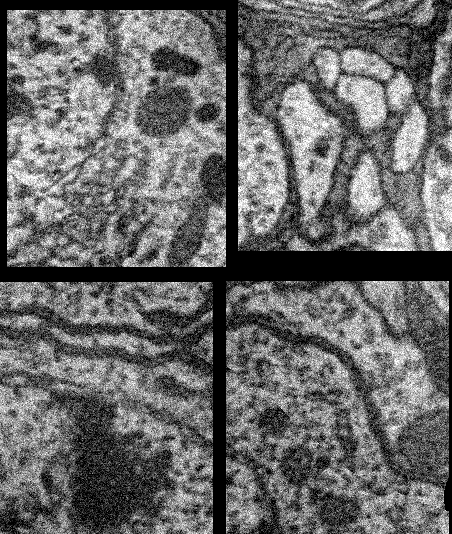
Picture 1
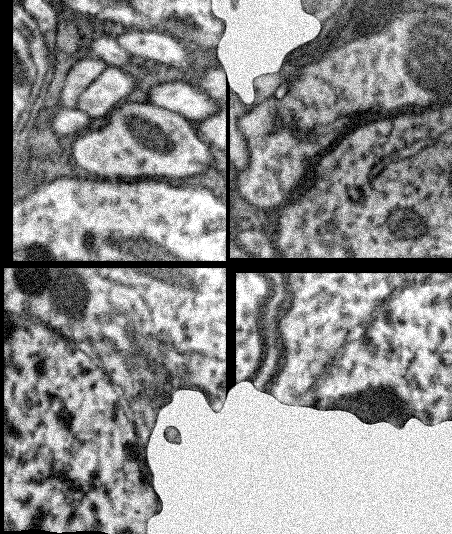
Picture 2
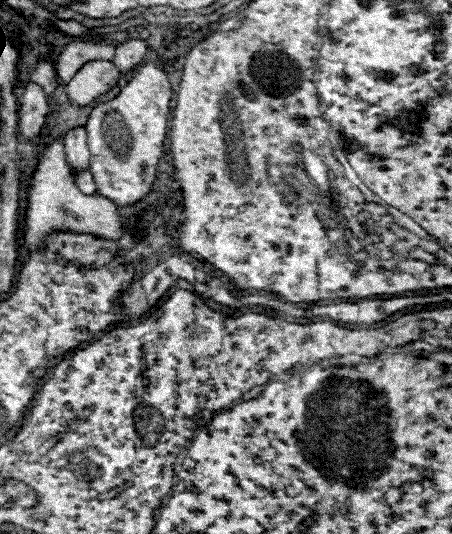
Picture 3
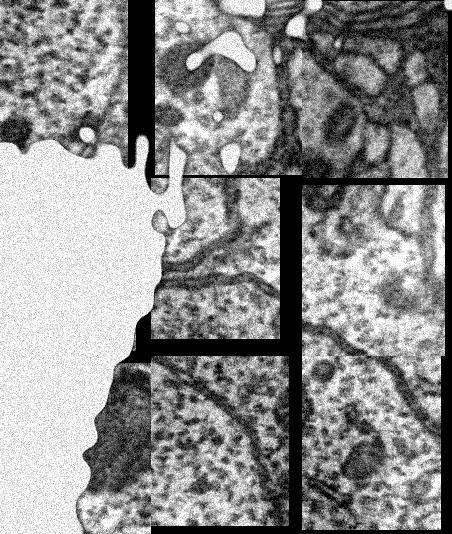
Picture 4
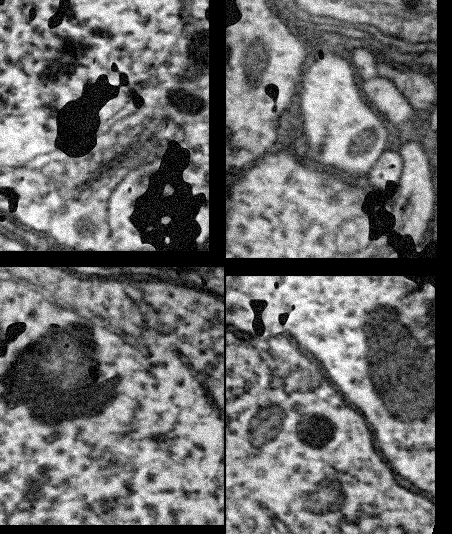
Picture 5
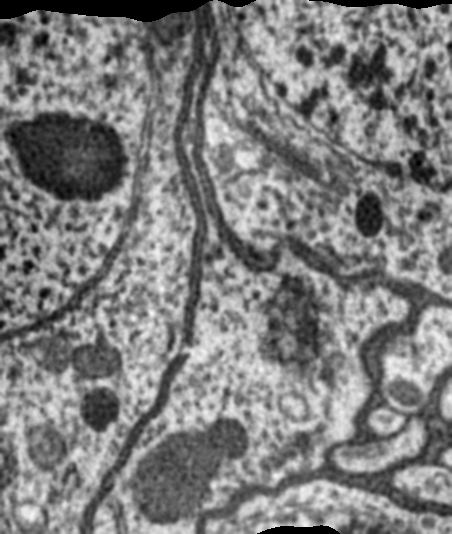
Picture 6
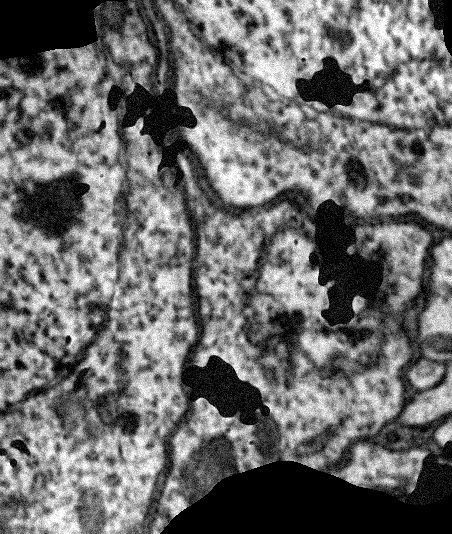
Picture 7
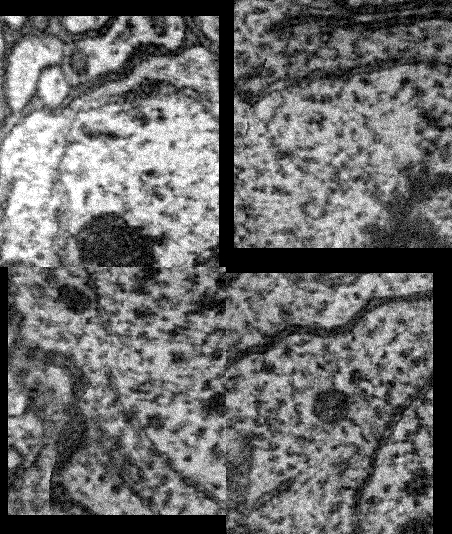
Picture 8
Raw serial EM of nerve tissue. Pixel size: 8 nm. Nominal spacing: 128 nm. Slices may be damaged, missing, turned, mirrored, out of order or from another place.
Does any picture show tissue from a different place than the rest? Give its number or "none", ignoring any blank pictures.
none

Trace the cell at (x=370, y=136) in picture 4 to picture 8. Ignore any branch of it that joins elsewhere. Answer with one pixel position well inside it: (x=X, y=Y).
(x=52, y=87)

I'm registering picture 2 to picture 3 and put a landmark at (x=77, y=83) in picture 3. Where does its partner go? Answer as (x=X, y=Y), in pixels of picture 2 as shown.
(x=92, y=75)

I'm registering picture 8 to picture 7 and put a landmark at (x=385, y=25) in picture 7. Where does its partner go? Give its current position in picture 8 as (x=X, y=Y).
(x=187, y=321)

